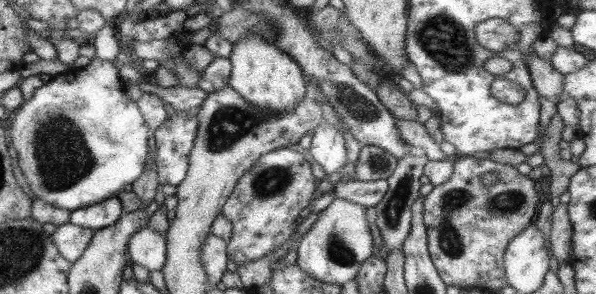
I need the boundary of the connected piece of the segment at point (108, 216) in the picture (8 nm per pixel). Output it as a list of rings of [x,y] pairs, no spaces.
[[[117,197],[107,198],[89,207],[75,209],[70,213],[69,223],[93,231],[113,225],[122,213],[121,201]]]

